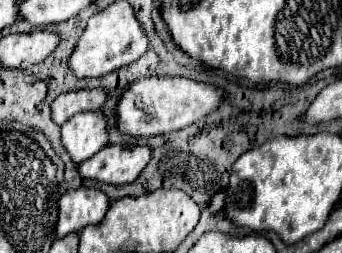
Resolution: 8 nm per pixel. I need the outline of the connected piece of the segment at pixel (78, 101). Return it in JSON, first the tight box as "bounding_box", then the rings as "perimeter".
{"bounding_box":[52,89,106,125],"perimeter":[[[80,89],[80,91],[66,91],[58,95],[52,103],[52,121],[62,125],[74,113],[80,111],[98,111],[106,101],[106,91],[102,89]]]}

